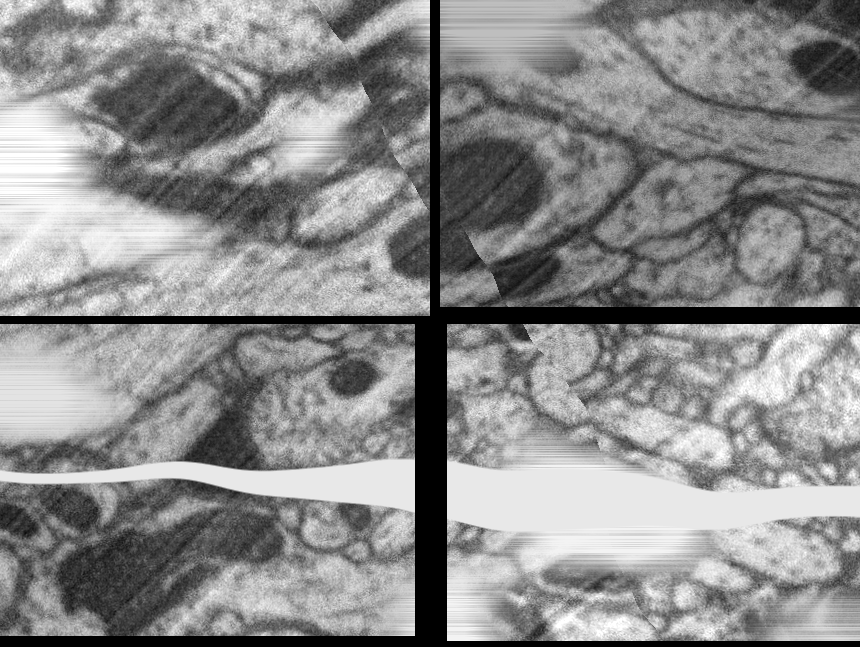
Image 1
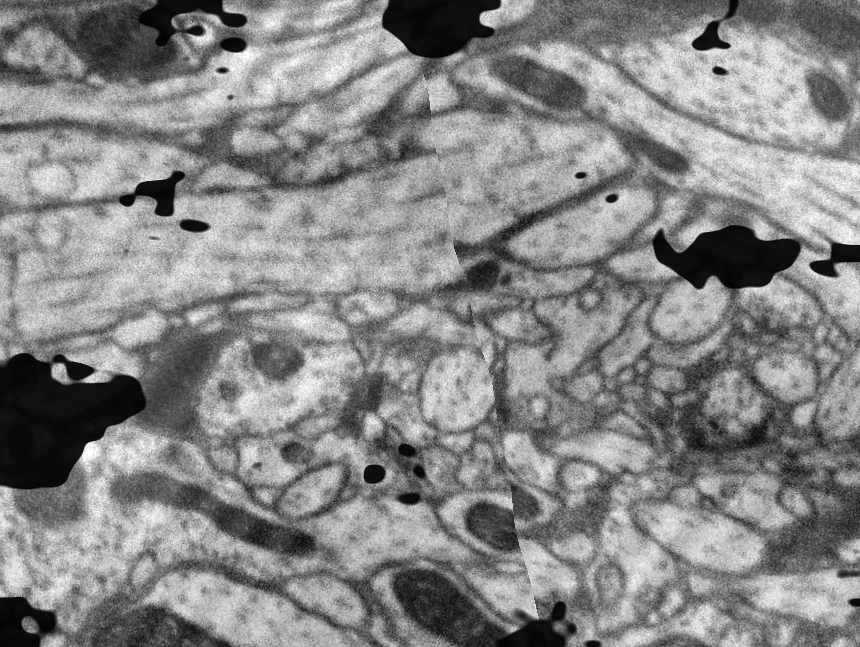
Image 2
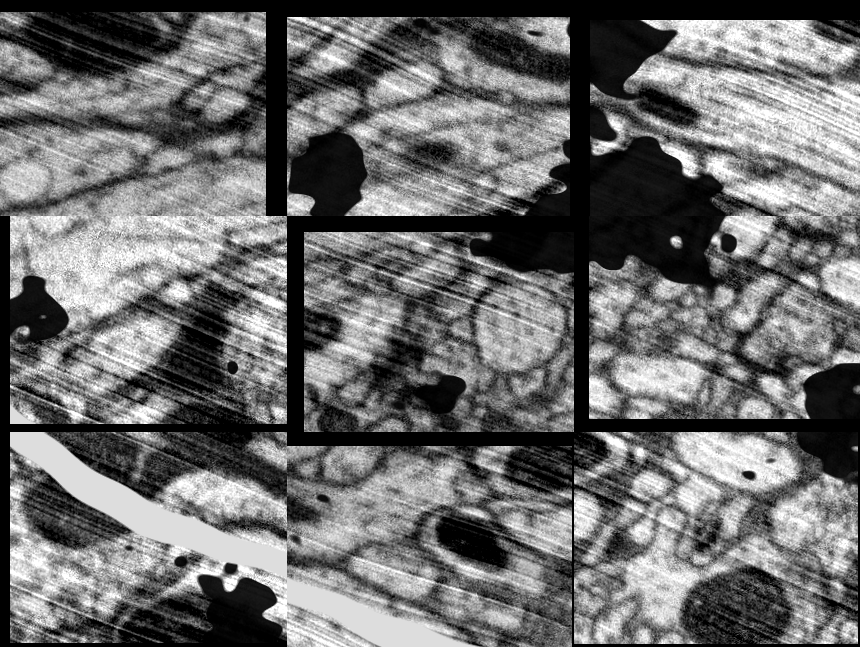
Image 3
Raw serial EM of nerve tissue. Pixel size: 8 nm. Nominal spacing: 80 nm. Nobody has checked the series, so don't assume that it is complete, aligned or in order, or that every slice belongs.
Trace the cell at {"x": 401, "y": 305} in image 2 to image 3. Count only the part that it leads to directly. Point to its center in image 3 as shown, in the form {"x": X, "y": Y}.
{"x": 357, "y": 276}

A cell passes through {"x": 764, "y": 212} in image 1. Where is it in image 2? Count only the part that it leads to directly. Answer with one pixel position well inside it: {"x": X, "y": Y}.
{"x": 691, "y": 308}

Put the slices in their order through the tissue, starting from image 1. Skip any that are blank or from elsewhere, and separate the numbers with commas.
1, 3, 2

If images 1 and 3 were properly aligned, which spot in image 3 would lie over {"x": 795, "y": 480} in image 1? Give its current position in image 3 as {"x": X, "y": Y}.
{"x": 751, "y": 406}

